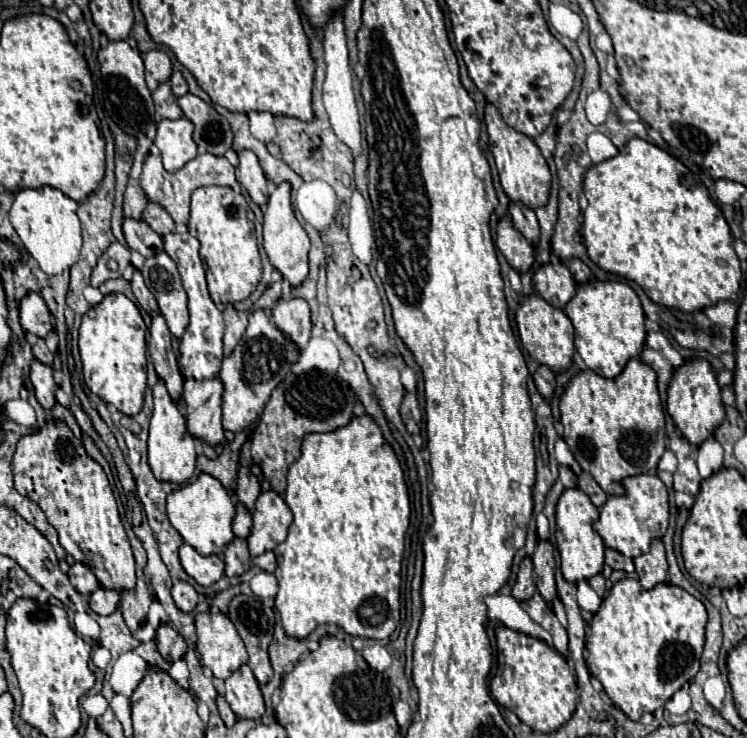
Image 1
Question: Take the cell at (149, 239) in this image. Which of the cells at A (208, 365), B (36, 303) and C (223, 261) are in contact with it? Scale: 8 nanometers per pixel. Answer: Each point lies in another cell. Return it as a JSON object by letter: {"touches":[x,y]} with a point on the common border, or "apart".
{"A":{"touches":[163,245]},"B":"apart","C":"apart"}

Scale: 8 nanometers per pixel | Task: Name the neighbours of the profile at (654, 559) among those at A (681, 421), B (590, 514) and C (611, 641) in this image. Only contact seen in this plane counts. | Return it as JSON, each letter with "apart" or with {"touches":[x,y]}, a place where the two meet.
{"A":"apart","B":"apart","C":{"touches":[644,588]}}

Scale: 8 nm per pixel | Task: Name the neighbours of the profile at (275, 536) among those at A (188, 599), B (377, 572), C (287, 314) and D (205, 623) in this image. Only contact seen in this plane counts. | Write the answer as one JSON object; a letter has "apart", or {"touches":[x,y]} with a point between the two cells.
{"A":"apart","B":{"touches":[290,522]},"C":"apart","D":"apart"}

